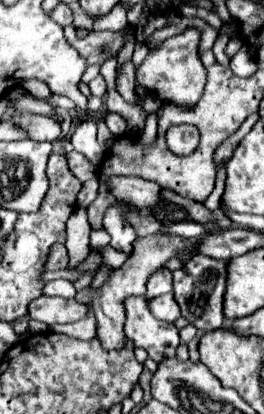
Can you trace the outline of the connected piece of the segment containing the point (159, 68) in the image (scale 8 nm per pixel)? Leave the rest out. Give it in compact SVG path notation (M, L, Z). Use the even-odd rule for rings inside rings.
M186 30L184 34L164 40L160 46L148 50L144 62L136 70L136 84L144 86L150 94L160 100L174 102L182 108L194 108L202 96L206 84L206 68L198 58L200 34L196 30Z

